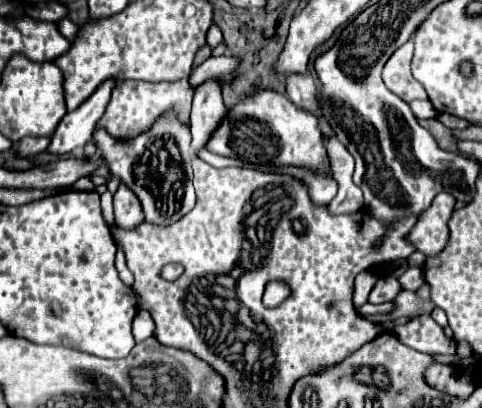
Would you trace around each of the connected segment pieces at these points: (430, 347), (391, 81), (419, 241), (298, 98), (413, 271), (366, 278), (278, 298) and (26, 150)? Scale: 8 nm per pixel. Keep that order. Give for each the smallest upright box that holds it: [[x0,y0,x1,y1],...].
[[393,317,457,353],[383,39,427,103],[411,193,455,255],[287,73,333,137],[397,267,425,291],[353,271,379,307],[263,283,289,305],[19,137,49,157]]

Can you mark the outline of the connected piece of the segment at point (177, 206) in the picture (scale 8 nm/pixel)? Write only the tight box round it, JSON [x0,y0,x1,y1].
[95,113,195,225]

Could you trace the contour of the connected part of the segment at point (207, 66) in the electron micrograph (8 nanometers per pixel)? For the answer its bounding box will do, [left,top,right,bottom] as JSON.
[189,55,239,87]

